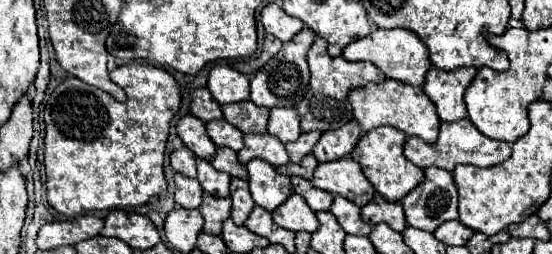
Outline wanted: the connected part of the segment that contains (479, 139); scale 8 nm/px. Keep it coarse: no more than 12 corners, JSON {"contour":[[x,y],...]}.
{"contour":[[468,118],[442,122],[434,144],[412,136],[404,156],[420,166],[496,166],[510,144]]}

